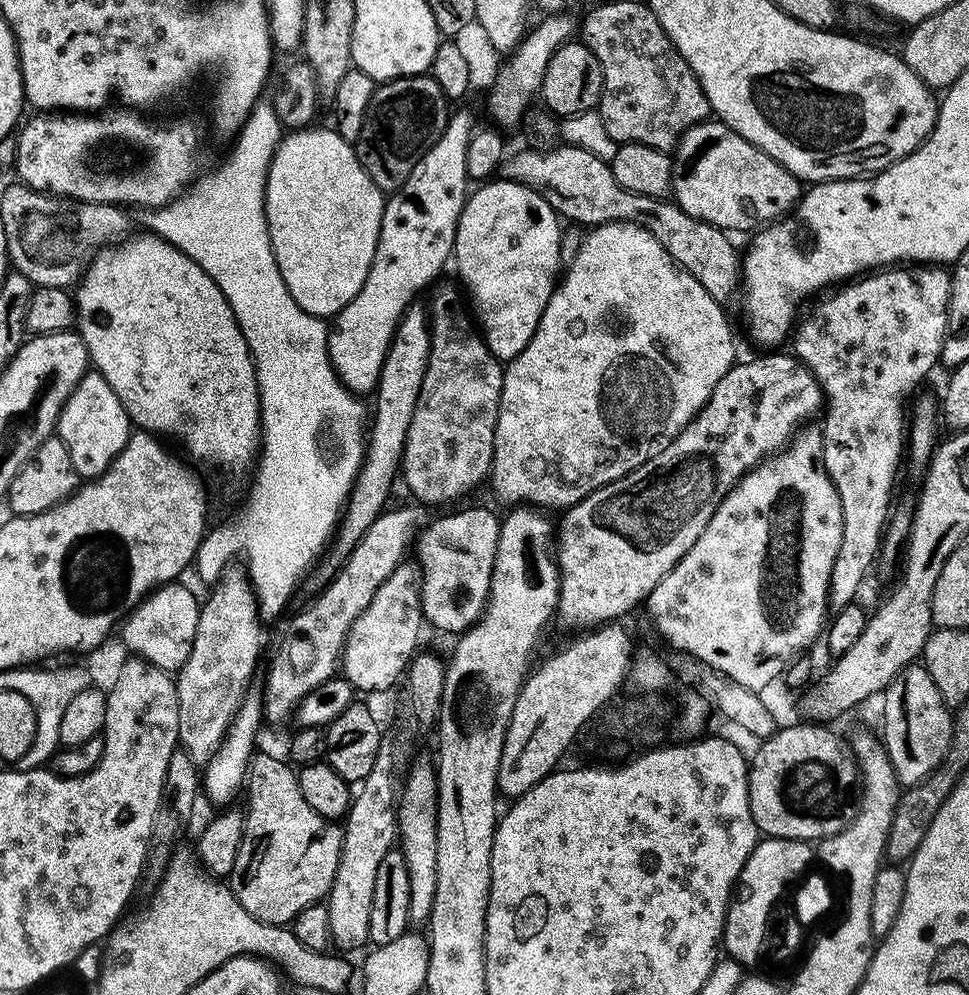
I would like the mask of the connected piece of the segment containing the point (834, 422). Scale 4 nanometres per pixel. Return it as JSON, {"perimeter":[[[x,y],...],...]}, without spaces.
{"perimeter":[[[888,266],[883,270],[872,270],[851,282],[844,282],[835,290],[821,295],[815,301],[816,305],[808,312],[804,321],[801,319],[794,328],[794,339],[791,341],[791,351],[796,359],[802,361],[812,372],[818,383],[823,399],[826,401],[826,411],[823,413],[824,425],[824,461],[826,472],[830,482],[834,482],[834,490],[838,490],[838,502],[842,502],[842,546],[838,546],[838,558],[834,558],[834,570],[830,574],[828,583],[828,602],[833,609],[847,608],[853,603],[852,600],[860,592],[864,579],[868,576],[868,567],[877,563],[882,547],[882,541],[886,531],[886,525],[890,519],[890,507],[888,502],[892,498],[892,483],[896,480],[896,470],[902,464],[902,455],[906,444],[906,406],[904,399],[908,392],[915,393],[920,383],[928,376],[932,367],[940,364],[940,351],[946,338],[948,329],[948,303],[950,302],[950,290],[952,289],[952,277],[949,269],[944,266]]]}

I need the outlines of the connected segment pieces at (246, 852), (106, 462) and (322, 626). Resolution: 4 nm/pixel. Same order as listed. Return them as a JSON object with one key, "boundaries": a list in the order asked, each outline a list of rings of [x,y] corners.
{"boundaries":[[[[263,752],[256,753],[249,764],[246,781],[248,806],[245,807],[244,832],[233,870],[228,875],[232,893],[242,908],[256,921],[268,925],[289,925],[306,906],[325,899],[332,888],[334,874],[340,861],[343,827],[326,819],[302,795],[297,771],[284,761]]],[[[90,370],[81,378],[70,398],[62,406],[56,420],[55,435],[59,436],[62,442],[66,442],[66,450],[70,450],[74,470],[78,470],[78,474],[85,481],[90,481],[103,475],[114,462],[114,458],[118,458],[133,431],[128,412],[122,406],[118,394],[110,390],[110,382],[106,382],[100,372]]],[[[411,503],[405,508],[392,506],[381,512],[340,568],[335,569],[332,579],[323,585],[324,589],[289,622],[268,664],[268,677],[262,687],[264,718],[269,725],[291,721],[302,698],[337,675],[350,626],[354,626],[358,614],[370,606],[374,594],[378,594],[378,586],[394,574],[397,566],[405,563],[407,556],[404,555],[407,552],[409,555],[420,529],[425,527],[425,509],[419,503]]]]}

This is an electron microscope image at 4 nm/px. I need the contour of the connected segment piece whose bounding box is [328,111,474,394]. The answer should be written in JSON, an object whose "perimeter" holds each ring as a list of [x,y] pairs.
{"perimeter":[[[453,111],[448,117],[448,124],[438,138],[438,142],[434,142],[434,146],[430,146],[430,150],[426,150],[423,158],[416,163],[414,170],[410,170],[403,186],[387,197],[370,274],[366,274],[366,282],[362,290],[358,290],[356,297],[334,317],[328,329],[328,357],[340,381],[351,392],[375,393],[392,335],[396,333],[396,323],[400,321],[405,310],[419,297],[416,295],[443,270],[444,263],[447,260],[449,263],[453,259],[458,222],[464,209],[465,199],[470,192],[466,152],[473,133],[471,114]]]}

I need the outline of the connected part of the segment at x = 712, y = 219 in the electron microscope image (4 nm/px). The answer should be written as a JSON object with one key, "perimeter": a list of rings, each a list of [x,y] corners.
{"perimeter":[[[715,118],[687,128],[670,159],[671,195],[677,206],[686,214],[732,234],[751,233],[788,215],[802,195],[801,181],[790,170]]]}

